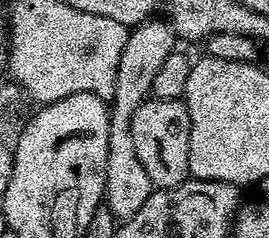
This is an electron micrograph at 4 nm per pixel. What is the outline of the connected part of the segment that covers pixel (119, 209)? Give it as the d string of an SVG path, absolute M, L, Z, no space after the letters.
M149 18L144 23L137 24L128 34L128 41L122 50L118 62L114 94L110 99L108 114L108 157L104 171L103 203L117 218L123 222L129 220L138 210L142 210L142 202L150 198L154 186L150 182L150 174L138 162L138 154L134 150L134 138L130 134L130 122L134 118L134 110L143 100L149 99L154 74L158 66L166 62L166 58L177 47L178 37L173 32L167 19Z

